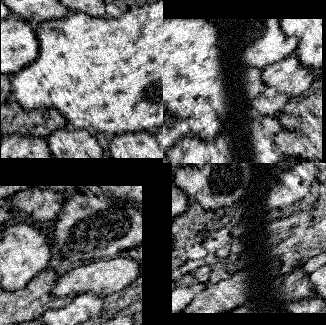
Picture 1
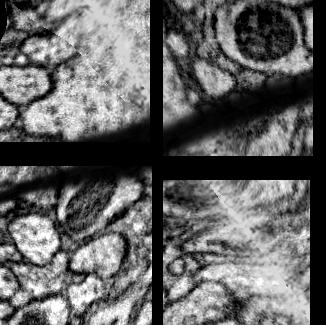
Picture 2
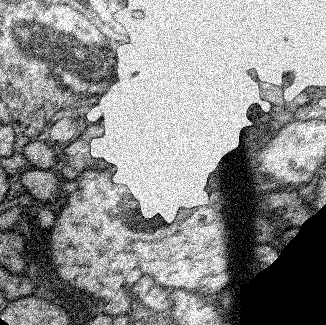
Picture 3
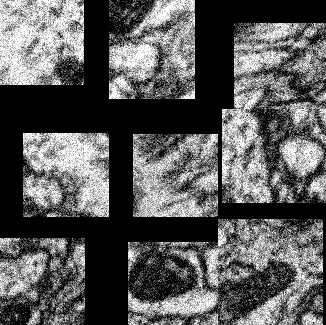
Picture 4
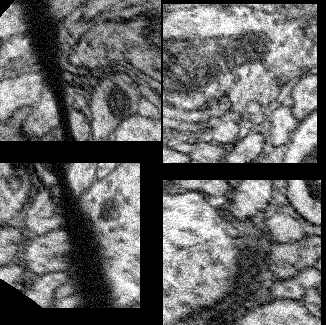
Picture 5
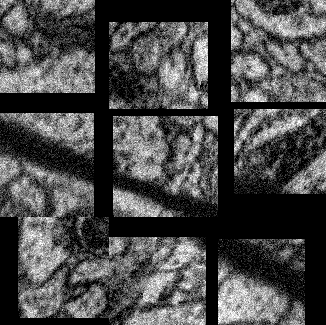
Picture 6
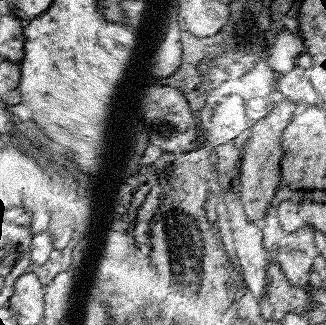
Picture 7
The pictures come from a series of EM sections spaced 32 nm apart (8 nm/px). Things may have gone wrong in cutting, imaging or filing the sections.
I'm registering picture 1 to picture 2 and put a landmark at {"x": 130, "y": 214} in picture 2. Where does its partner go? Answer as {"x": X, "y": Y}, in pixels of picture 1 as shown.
{"x": 177, "y": 223}

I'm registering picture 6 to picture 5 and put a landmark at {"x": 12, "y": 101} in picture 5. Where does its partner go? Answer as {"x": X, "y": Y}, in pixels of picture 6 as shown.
{"x": 83, "y": 302}

